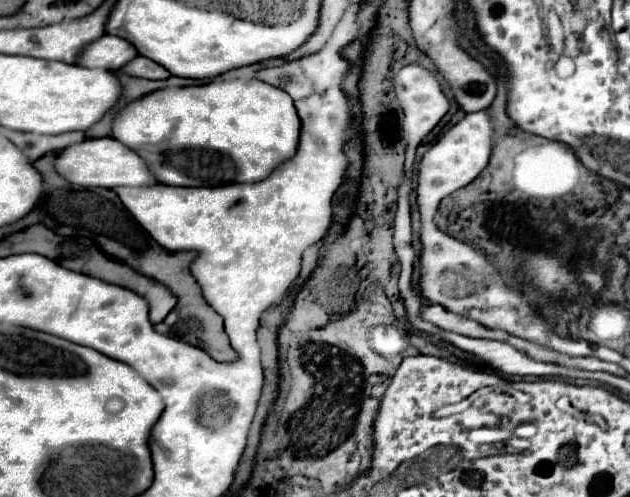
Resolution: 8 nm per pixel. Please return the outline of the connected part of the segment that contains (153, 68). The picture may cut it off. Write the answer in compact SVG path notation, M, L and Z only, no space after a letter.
M140 55L134 57L130 63L126 63L126 67L122 67L120 71L130 77L144 77L144 79L168 79L170 77L170 73L162 65Z

